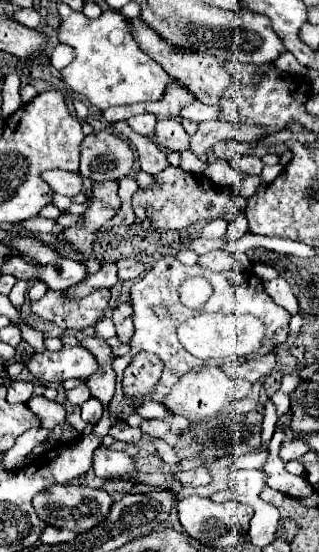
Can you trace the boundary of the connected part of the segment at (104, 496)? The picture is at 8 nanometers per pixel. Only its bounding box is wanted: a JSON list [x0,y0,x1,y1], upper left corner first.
[32,485,112,533]

